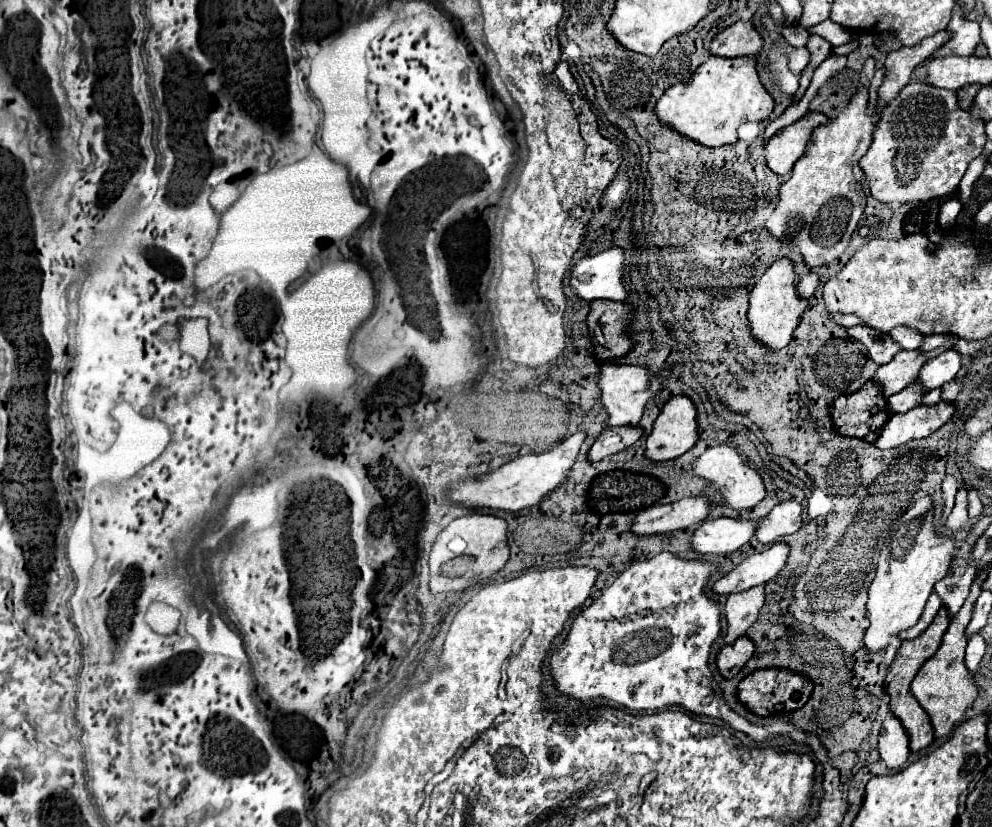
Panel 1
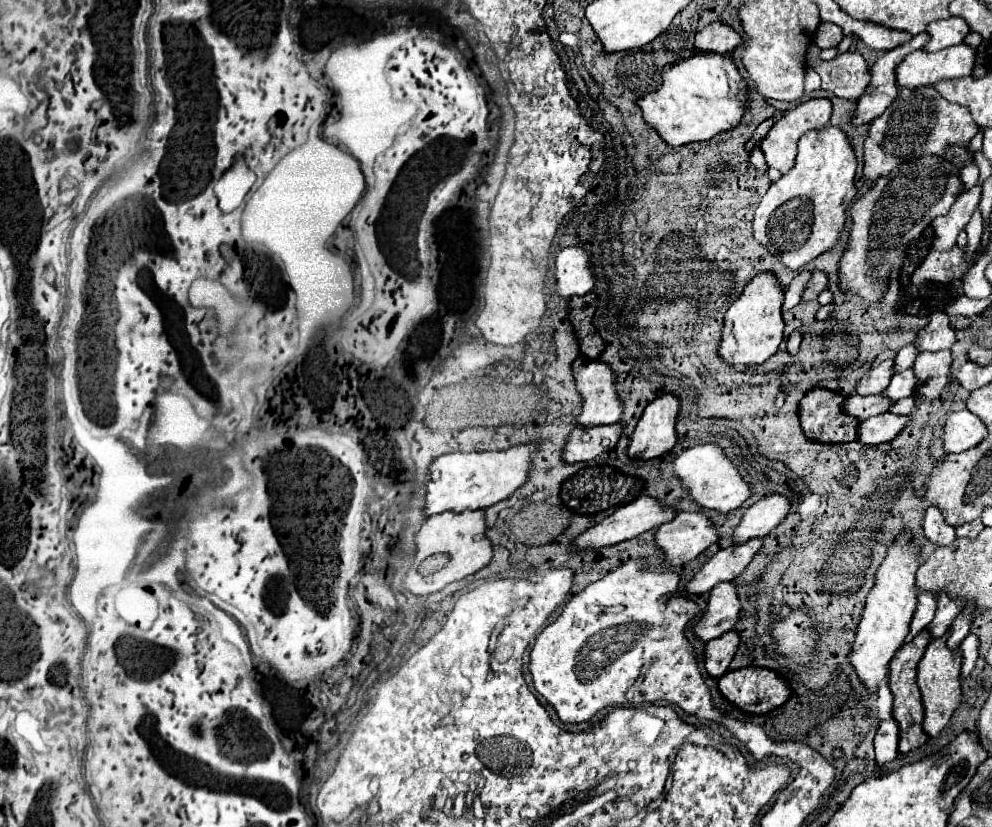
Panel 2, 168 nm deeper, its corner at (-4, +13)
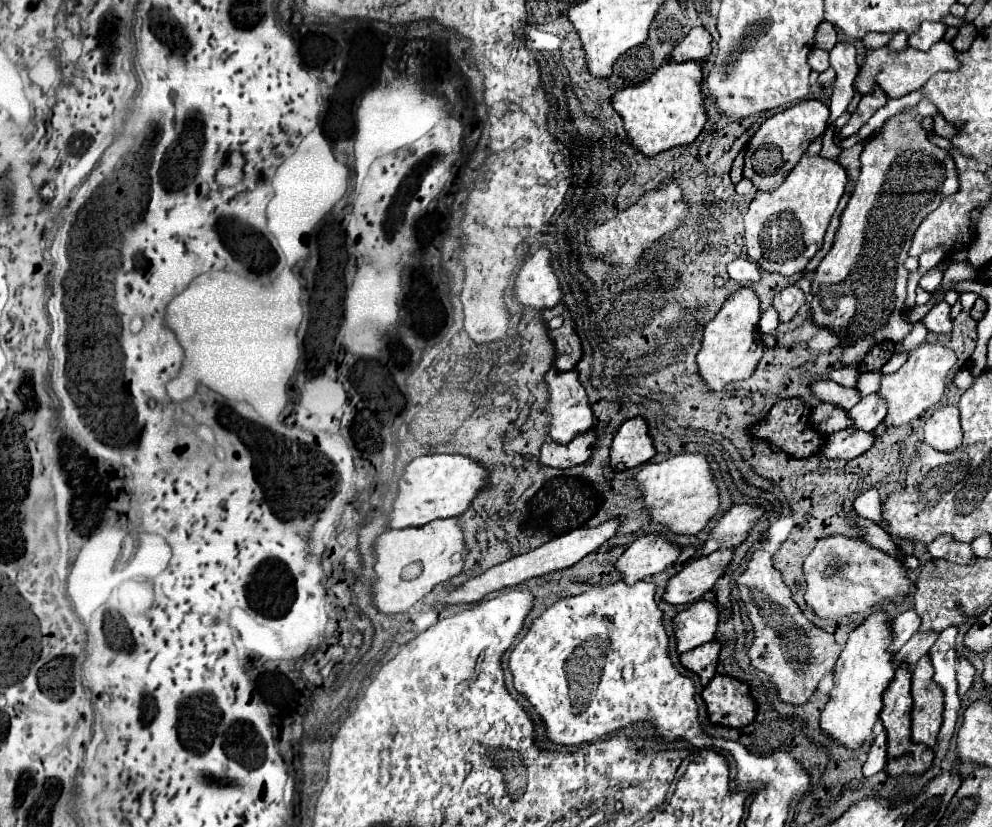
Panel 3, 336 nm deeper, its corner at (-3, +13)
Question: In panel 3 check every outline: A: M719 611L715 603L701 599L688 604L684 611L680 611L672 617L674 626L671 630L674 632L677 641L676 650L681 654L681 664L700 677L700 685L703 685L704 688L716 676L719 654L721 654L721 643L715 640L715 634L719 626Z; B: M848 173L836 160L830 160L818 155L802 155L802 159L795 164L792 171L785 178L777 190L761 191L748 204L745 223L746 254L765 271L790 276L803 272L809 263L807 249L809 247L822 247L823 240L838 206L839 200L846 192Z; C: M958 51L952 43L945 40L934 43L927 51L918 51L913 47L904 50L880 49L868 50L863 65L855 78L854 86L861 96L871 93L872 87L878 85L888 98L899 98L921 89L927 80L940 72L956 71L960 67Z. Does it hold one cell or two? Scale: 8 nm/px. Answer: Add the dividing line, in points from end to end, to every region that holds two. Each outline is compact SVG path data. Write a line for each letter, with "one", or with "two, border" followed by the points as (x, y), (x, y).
A: two, border (714, 640), (699, 644), (681, 654)
B: one
C: one

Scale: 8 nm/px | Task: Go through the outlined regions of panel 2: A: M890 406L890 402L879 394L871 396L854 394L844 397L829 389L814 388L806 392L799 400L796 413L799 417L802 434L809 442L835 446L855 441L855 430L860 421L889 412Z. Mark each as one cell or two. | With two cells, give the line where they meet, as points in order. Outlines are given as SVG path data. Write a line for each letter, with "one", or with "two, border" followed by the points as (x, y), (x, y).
A: two, border (844, 397), (839, 405), (839, 409), (843, 413), (860, 420)

